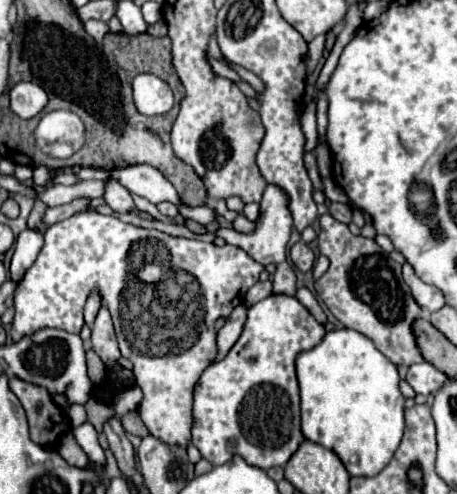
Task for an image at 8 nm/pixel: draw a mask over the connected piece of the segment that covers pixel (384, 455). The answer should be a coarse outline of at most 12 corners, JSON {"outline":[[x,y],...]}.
{"outline":[[340,328],[296,360],[302,434],[376,476],[404,434],[398,368]]}

